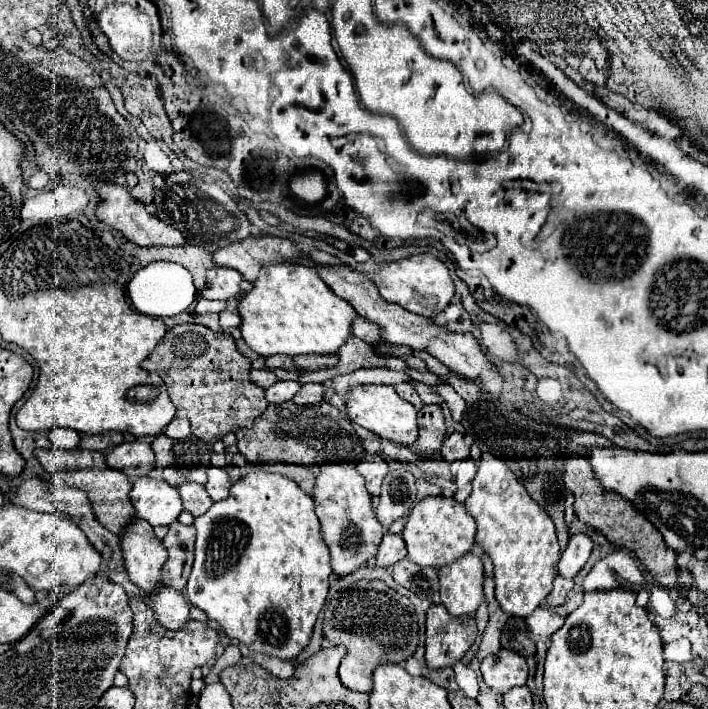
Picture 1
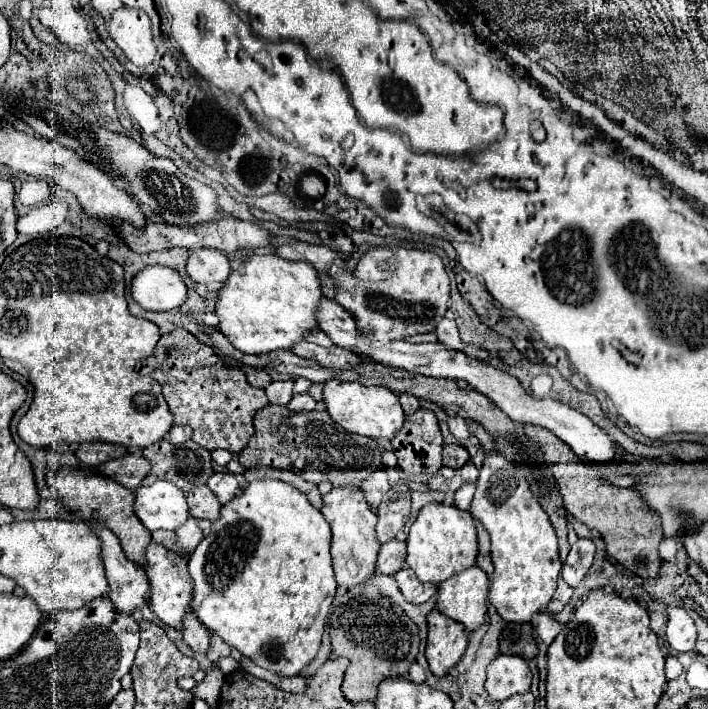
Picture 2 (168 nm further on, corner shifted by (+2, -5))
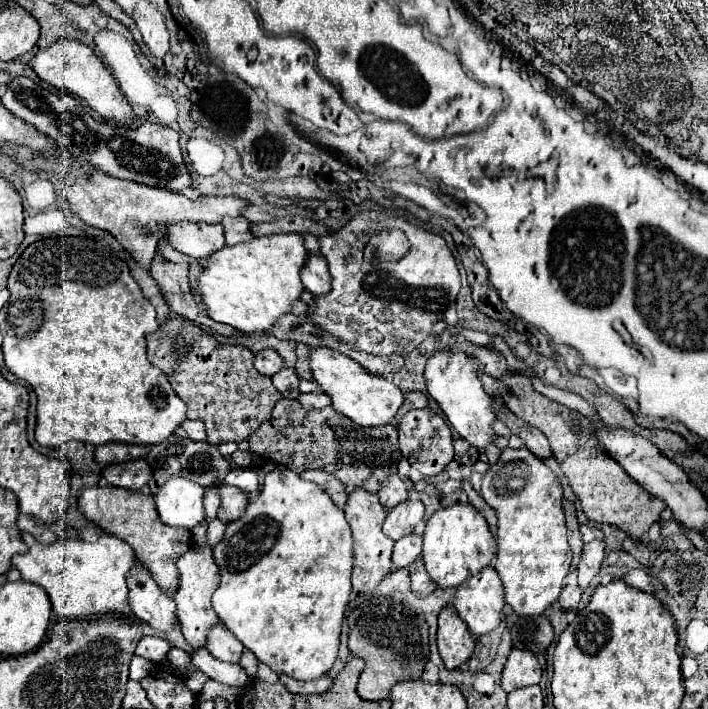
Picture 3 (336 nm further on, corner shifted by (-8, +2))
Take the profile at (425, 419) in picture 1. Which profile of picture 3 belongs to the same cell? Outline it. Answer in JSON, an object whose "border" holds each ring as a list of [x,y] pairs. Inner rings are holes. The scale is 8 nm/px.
{"border":[[[431,408],[407,412],[397,428],[399,428],[399,446],[401,446],[403,456],[423,476],[439,474],[453,460],[453,434],[451,434],[451,428],[443,420],[443,416],[439,416]]]}

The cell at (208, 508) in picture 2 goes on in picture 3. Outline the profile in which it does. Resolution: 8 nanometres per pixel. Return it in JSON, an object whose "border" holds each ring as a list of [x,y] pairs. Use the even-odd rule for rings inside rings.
{"border":[[[219,486],[219,496],[221,496],[221,508],[217,512],[217,518],[221,522],[231,522],[239,520],[249,504],[249,494],[235,488],[235,486]]]}

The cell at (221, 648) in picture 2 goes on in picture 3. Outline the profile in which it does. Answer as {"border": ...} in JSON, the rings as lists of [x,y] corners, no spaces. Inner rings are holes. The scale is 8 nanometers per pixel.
{"border":[[[245,650],[245,652],[243,652],[243,656],[241,656],[241,662],[239,662],[239,664],[245,668],[245,672],[247,672],[249,680],[257,678],[257,658],[255,658],[249,650]]]}

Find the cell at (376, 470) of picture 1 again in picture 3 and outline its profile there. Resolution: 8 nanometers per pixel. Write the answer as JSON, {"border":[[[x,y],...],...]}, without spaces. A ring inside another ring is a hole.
{"border":[[[391,474],[389,480],[383,484],[383,488],[377,494],[379,494],[379,500],[385,508],[395,508],[397,504],[401,504],[403,500],[409,498],[407,486],[397,474]]]}

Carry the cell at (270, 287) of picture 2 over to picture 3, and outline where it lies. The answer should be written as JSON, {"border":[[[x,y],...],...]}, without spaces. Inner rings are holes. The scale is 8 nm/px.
{"border":[[[271,234],[251,242],[223,246],[207,258],[207,266],[201,270],[197,284],[209,318],[247,334],[257,330],[269,332],[301,296],[301,268],[305,260],[307,248],[299,234]]]}

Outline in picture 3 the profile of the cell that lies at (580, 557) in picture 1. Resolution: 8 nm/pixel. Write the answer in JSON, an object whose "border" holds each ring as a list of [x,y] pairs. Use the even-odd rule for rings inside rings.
{"border":[[[593,540],[589,544],[583,546],[583,554],[581,554],[581,562],[579,562],[579,588],[585,590],[591,582],[591,578],[599,572],[601,562],[605,556],[605,544],[601,540]]]}

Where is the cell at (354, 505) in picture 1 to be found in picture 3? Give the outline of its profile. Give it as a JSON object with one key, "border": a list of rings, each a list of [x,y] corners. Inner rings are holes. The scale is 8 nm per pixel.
{"border":[[[355,490],[349,496],[347,508],[345,508],[347,522],[353,530],[355,540],[355,566],[353,566],[353,590],[355,592],[371,592],[379,586],[379,582],[391,572],[391,552],[393,552],[393,540],[387,538],[381,532],[381,524],[387,516],[385,508],[379,504],[377,494],[371,494],[367,490]]]}

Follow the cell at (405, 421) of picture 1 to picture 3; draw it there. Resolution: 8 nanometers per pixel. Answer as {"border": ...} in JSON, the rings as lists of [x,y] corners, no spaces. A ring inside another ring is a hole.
{"border":[[[309,348],[309,364],[311,364],[315,382],[333,400],[333,408],[337,412],[349,416],[359,426],[393,424],[393,418],[395,418],[397,410],[401,408],[405,396],[391,380],[369,374],[353,358],[349,358],[341,352],[333,352],[331,348]]]}

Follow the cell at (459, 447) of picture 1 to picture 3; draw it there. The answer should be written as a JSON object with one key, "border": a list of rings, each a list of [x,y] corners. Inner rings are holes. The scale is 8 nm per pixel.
{"border":[[[459,438],[459,440],[455,440],[455,460],[459,464],[471,466],[471,464],[475,464],[479,460],[479,450],[475,446],[467,444],[467,440]]]}

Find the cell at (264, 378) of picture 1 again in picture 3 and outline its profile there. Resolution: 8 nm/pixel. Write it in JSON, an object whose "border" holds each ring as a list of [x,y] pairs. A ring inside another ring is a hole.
{"border":[[[261,350],[255,354],[255,368],[263,376],[273,376],[283,368],[283,358],[275,350]]]}

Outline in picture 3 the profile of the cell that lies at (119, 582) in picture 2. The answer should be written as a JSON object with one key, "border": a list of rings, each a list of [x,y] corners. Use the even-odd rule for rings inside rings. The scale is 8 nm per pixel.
{"border":[[[137,564],[127,578],[127,586],[131,608],[139,620],[159,632],[169,632],[179,626],[179,618],[175,616],[175,600],[155,584],[147,568]]]}

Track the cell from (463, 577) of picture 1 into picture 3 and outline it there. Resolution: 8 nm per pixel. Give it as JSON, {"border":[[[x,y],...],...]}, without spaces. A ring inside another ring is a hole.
{"border":[[[491,566],[471,576],[467,584],[457,588],[455,594],[457,614],[465,620],[473,636],[483,636],[495,630],[503,620],[503,606],[503,584],[497,570]]]}

